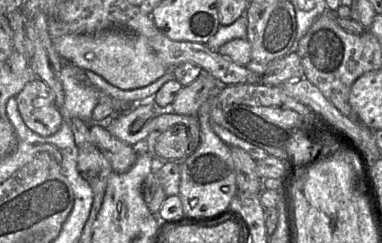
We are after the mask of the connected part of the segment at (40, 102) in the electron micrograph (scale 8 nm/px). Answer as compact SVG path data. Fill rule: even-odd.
M34 78L16 96L18 111L36 134L47 137L55 134L63 118L55 104L53 90L40 78Z

